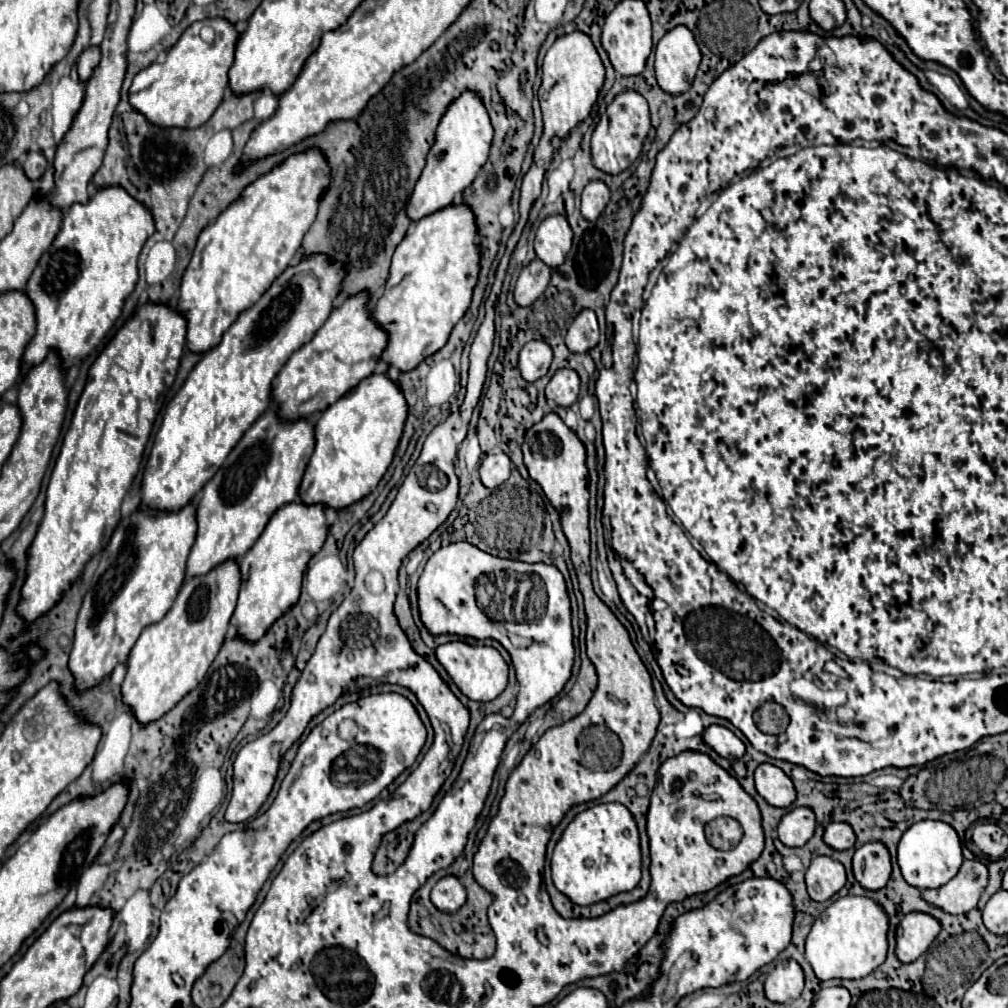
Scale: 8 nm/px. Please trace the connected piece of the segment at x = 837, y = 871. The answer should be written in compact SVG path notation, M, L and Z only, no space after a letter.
M817 856L807 868L805 880L807 880L807 892L813 900L817 902L829 900L847 882L845 866L829 856Z

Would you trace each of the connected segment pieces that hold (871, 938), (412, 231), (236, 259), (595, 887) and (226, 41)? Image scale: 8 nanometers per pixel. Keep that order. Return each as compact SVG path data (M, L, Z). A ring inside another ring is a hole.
M843 896L815 920L807 936L805 956L819 980L863 978L887 958L887 930L889 918L881 904L867 896Z
M465 204L447 206L445 210L425 216L423 220L409 226L403 242L393 254L393 264L385 282L383 296L373 308L373 320L387 332L387 348L381 354L383 362L397 368L399 372L409 372L417 368L417 364L423 362L427 356L435 354L447 344L453 326L463 318L465 310L469 308L471 294L477 284L479 248L475 246L475 236L477 226L473 222L473 212Z
M317 150L293 154L281 166L277 166L277 170L271 170L269 174L247 186L245 194L241 194L241 198L233 202L233 206L223 210L217 222L209 224L201 232L193 258L183 274L177 300L177 312L187 320L187 350L201 354L217 346L221 342L221 334L237 320L239 312L253 306L253 302L257 302L257 298L261 298L261 294L273 284L273 280L287 268L301 246L301 238L313 224L319 198L325 192L327 184L329 166L325 166L325 158L321 158Z
M609 802L579 812L555 846L551 874L557 890L579 906L595 904L619 892L633 890L641 878L641 848L637 822L629 808L619 802Z
M209 18L191 24L161 62L153 62L133 78L129 88L129 104L135 112L143 114L151 124L159 128L203 126L223 100L227 88L227 72L233 64L237 38L237 30L223 18ZM203 26L213 28L215 38L211 42L201 40L199 32Z

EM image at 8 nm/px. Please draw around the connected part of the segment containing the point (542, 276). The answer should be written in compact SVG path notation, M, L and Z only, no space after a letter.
M535 258L531 264L527 264L517 278L515 284L515 302L519 306L531 306L547 288L551 278L551 268L545 266L539 258Z

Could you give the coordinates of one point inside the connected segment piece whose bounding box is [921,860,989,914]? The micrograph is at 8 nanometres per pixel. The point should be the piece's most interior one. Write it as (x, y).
(961, 894)

